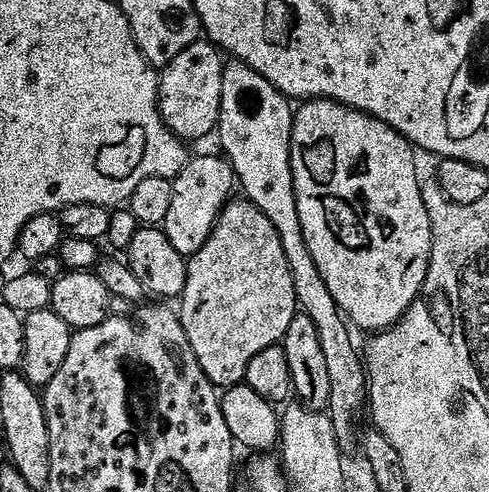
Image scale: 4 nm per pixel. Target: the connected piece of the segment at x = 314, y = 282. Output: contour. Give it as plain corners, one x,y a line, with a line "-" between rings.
239,63
238,72
228,70
224,74
224,94
220,102
220,118
216,129
216,136
222,139
221,151
225,159
234,167
237,183
244,191
245,199
251,200
259,210
276,226
276,234
280,234
280,242
284,242
284,254
288,254
288,270
292,270
292,282
296,286
296,298
299,309
312,322
316,322
316,334
320,334
320,350
324,350
324,359
328,361
328,379
332,381
332,394
328,405
328,415
332,426
336,430
336,438
343,449
350,450
355,447
356,432
354,427
358,424
358,415
364,412
368,404
368,377
360,348
354,345
350,337
351,325
347,317
339,308
336,298
332,298
332,290
324,282
320,270
316,266
316,258
308,250
308,242
304,242
304,230
300,226
300,210
296,206
296,193
294,192
294,175
290,165
290,139
294,129
295,109
290,108
291,101
282,92
268,82
260,74
256,74
247,64

